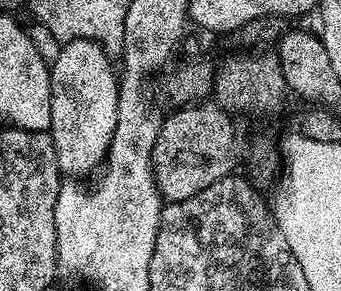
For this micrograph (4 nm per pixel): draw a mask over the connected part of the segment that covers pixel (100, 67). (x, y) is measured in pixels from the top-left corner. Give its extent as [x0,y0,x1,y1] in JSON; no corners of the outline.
[48,40,120,178]

